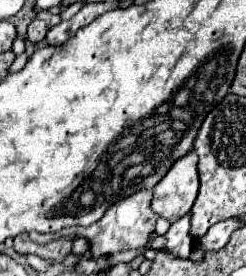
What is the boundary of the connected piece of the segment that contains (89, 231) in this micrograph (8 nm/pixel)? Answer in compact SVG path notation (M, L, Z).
M145 190L145 192L135 192L133 196L113 204L113 208L109 208L109 212L105 212L105 216L89 226L89 228L69 228L69 230L63 230L58 235L55 233L38 233L32 231L29 233L29 237L32 241L38 244L45 244L50 240L55 240L62 236L62 234L77 234L85 240L89 240L91 244L91 256L93 258L103 258L103 256L111 256L111 254L117 254L121 250L135 250L135 248L141 248L145 246L149 234L155 230L155 220L159 218L153 210L151 210L151 196L153 192L151 190Z

